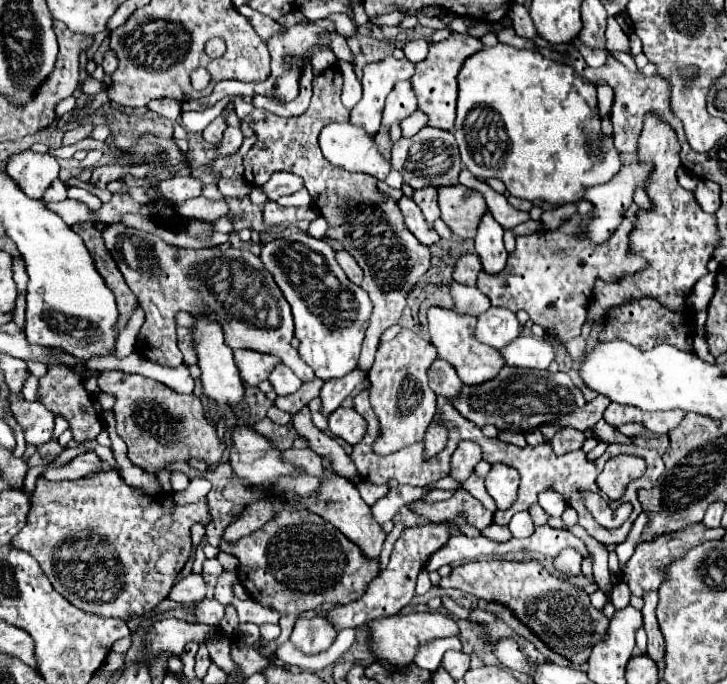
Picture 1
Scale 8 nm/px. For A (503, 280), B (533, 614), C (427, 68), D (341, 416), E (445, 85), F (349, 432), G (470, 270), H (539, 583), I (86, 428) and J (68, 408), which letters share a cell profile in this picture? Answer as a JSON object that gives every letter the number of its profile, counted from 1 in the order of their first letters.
{"A":1,"B":2,"C":3,"D":4,"E":3,"F":4,"G":5,"H":2,"I":6,"J":6}

